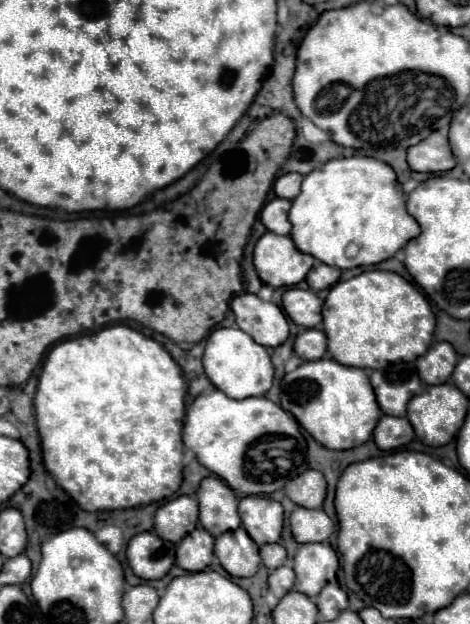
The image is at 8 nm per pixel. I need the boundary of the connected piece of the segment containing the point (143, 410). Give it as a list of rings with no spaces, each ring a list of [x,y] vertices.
[[[117,324],[117,326],[107,326],[99,330],[97,334],[87,334],[79,338],[71,338],[65,342],[59,342],[47,356],[37,392],[33,398],[33,410],[35,410],[35,420],[37,420],[37,430],[41,436],[41,452],[43,452],[43,464],[45,470],[53,476],[53,480],[71,494],[71,498],[89,512],[95,510],[119,510],[119,508],[135,508],[135,506],[145,506],[151,502],[165,500],[177,492],[177,488],[183,482],[183,440],[181,440],[181,428],[183,428],[183,416],[185,416],[185,392],[187,392],[187,382],[183,376],[183,370],[179,364],[169,356],[169,352],[157,344],[153,338],[147,338],[143,332],[137,332],[129,326]]]

